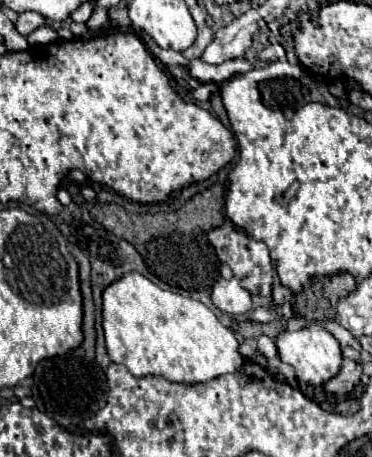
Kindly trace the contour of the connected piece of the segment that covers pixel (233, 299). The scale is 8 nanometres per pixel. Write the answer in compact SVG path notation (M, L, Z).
M220 278L212 288L212 302L226 314L244 314L252 308L252 296L238 278Z

